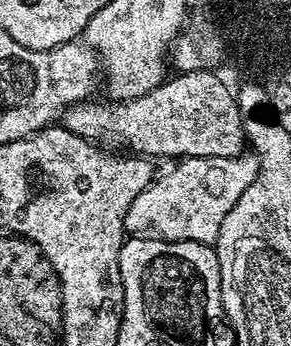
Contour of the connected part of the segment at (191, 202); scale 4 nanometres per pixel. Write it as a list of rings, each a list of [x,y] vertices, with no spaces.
[[[243,152],[241,157],[184,157],[177,162],[175,169],[166,174],[155,176],[136,199],[132,199],[132,207],[128,207],[126,228],[134,235],[159,237],[162,241],[195,241],[205,245],[214,245],[220,235],[220,223],[224,223],[224,215],[236,207],[236,199],[248,191],[252,179],[258,174],[258,159],[253,152]]]

